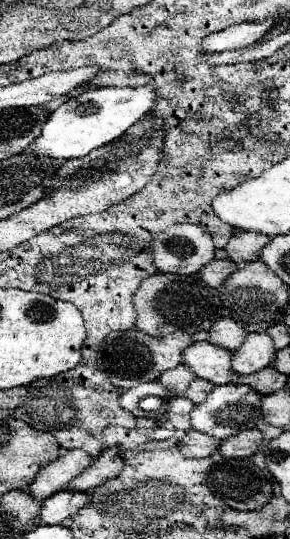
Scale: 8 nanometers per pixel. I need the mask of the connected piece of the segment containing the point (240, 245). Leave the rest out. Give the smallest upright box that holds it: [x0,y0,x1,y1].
[227,232,271,264]

